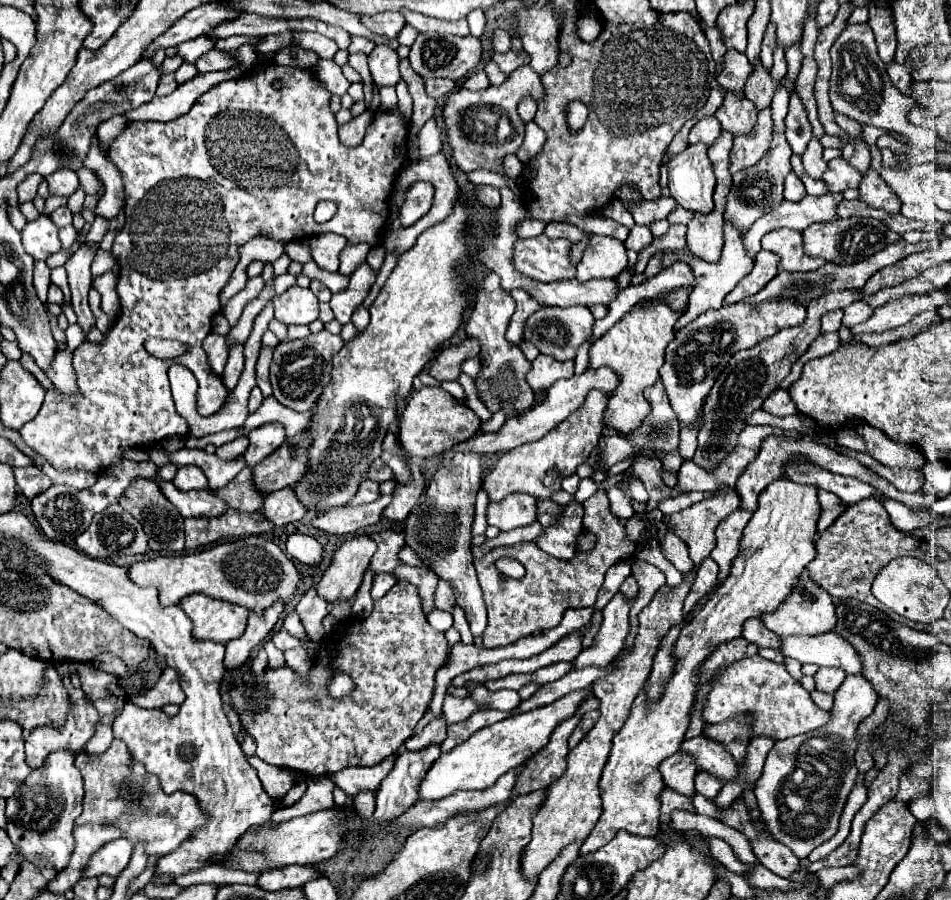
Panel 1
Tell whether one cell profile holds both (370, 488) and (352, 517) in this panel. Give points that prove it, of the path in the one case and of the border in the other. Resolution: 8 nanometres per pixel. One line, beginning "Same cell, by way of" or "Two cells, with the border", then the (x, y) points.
Two cells, with the border (348, 505), (356, 507), (361, 506), (362, 504), (369, 504), (370, 502), (375, 502), (378, 498), (380, 498), (381, 495)

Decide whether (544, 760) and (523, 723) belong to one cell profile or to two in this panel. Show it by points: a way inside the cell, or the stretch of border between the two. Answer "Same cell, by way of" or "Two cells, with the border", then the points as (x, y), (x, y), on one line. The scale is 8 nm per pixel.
Two cells, with the border (524, 764), (534, 754), (537, 754), (548, 745), (555, 728), (562, 722), (572, 718), (578, 708), (580, 708), (580, 705), (593, 696), (593, 694)

